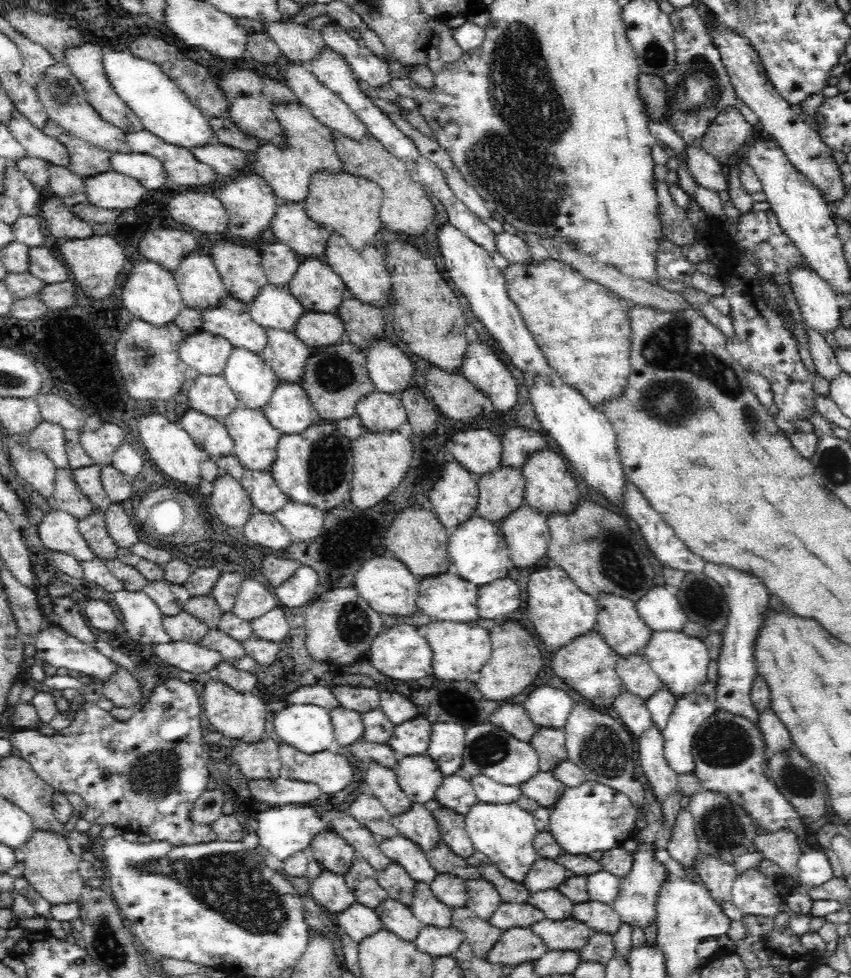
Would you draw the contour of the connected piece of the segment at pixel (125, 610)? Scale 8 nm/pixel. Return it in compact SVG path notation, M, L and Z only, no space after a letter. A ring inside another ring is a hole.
M143 591L112 593L110 600L122 612L124 629L142 644L168 644L171 638L162 626L163 614Z

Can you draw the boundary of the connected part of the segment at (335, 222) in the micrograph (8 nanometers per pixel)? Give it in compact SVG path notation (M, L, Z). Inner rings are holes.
M320 170L311 176L304 203L306 212L312 220L324 228L337 232L352 248L359 251L364 245L377 241L383 226L380 218L382 202L382 188L369 178L358 177L357 174L346 173L344 170L340 172Z

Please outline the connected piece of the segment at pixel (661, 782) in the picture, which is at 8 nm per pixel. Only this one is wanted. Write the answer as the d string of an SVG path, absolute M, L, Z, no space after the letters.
M650 724L639 743L639 766L642 768L654 796L662 804L678 788L677 774L670 768L663 753L665 737L656 724Z

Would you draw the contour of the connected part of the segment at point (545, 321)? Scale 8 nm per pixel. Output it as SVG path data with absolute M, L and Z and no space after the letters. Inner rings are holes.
M548 257L531 263L509 263L503 270L510 300L516 303L526 327L542 349L555 376L576 388L594 406L604 406L625 391L630 376L631 322L627 314L634 303L611 292L609 288L581 275L570 264Z

